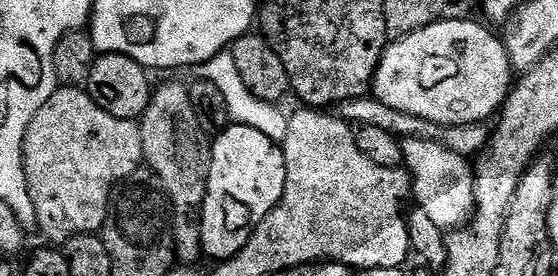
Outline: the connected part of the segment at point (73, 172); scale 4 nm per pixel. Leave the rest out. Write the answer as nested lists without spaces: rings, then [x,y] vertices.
[[[57,86],[56,92],[34,113],[34,121],[26,129],[24,138],[24,172],[30,201],[34,201],[36,226],[39,234],[49,239],[49,244],[64,245],[75,235],[99,232],[108,216],[112,192],[126,176],[141,170],[144,163],[142,133],[137,120],[114,117],[106,113],[79,87]]]

